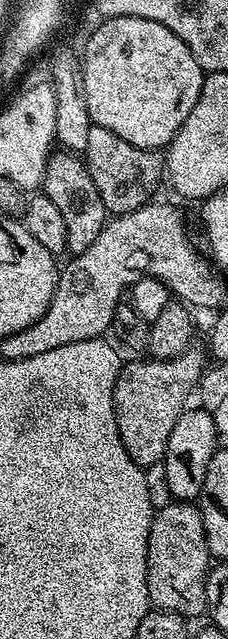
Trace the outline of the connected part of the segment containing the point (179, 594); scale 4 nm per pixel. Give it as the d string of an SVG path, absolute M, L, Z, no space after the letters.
M173 500L172 505L164 505L155 510L150 535L148 536L148 600L157 610L177 613L178 616L191 619L203 614L208 607L208 582L210 580L210 554L206 543L204 520L199 508L187 501Z

